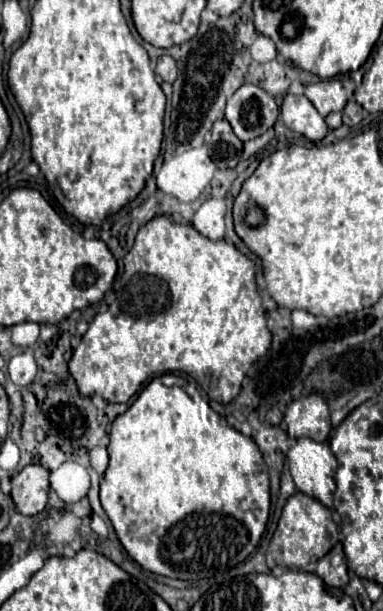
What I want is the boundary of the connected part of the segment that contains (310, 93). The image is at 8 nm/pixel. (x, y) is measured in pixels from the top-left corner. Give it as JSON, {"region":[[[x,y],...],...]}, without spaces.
{"region":[[[348,76],[335,77],[305,86],[305,96],[313,102],[313,106],[321,116],[327,116],[331,112],[341,112],[345,104],[354,99],[355,84],[351,79],[345,81],[344,78],[350,79]]]}

